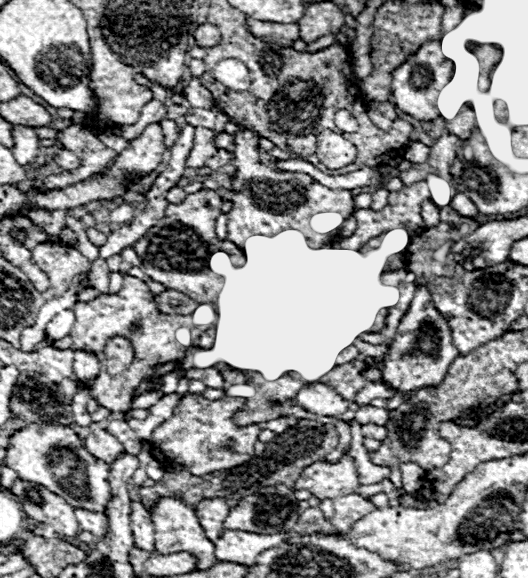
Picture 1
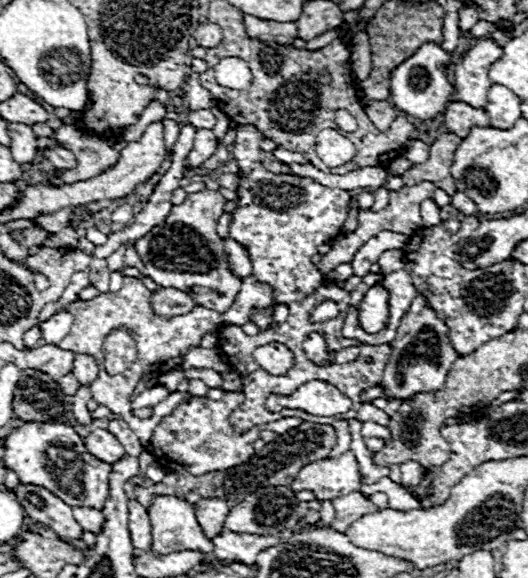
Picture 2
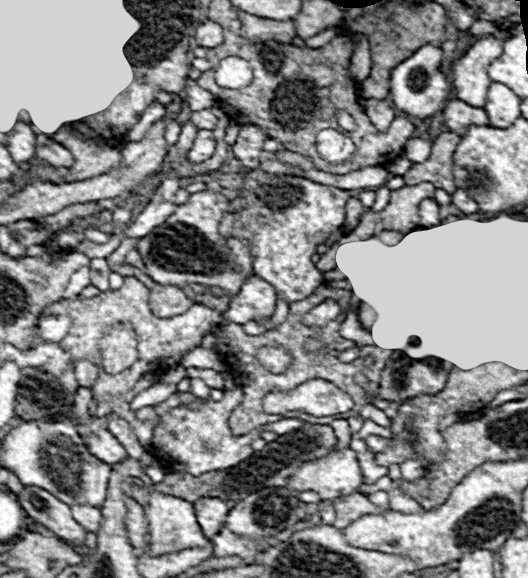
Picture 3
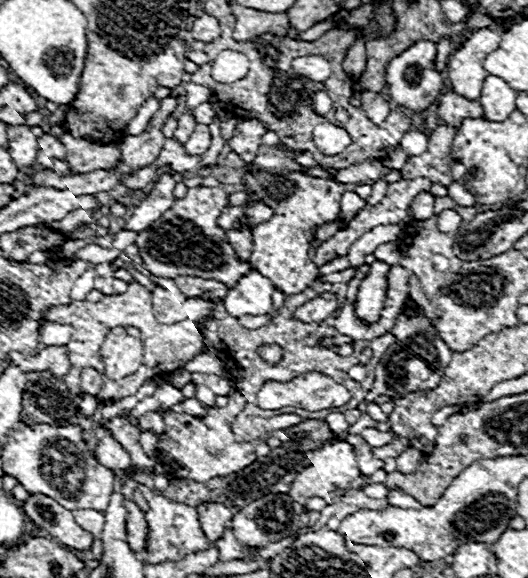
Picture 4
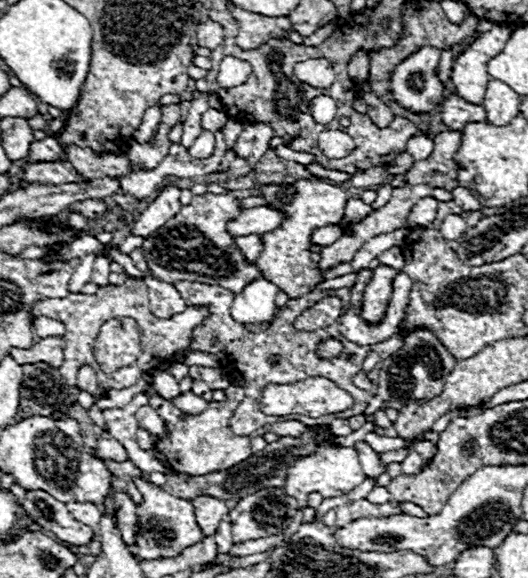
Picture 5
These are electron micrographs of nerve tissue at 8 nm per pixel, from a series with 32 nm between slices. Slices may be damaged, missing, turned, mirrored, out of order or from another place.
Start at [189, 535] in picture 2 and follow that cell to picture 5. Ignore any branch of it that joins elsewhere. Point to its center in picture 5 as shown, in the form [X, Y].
[167, 525]

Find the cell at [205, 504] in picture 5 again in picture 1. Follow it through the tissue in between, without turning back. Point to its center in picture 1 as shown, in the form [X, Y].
[211, 513]

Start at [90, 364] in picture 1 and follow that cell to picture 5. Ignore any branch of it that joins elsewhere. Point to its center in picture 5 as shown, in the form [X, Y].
[87, 380]

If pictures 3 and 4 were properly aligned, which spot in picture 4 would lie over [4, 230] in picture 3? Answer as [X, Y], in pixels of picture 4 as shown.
[8, 236]

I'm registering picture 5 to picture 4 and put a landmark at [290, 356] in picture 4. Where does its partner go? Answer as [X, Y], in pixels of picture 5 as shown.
[294, 362]

